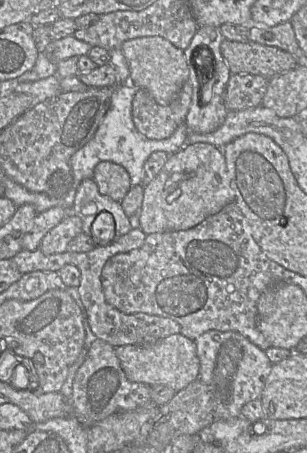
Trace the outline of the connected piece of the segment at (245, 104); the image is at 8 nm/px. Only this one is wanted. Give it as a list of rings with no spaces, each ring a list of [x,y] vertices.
[[[249,73],[231,74],[224,92],[224,105],[228,111],[254,108],[262,103],[269,79]]]

